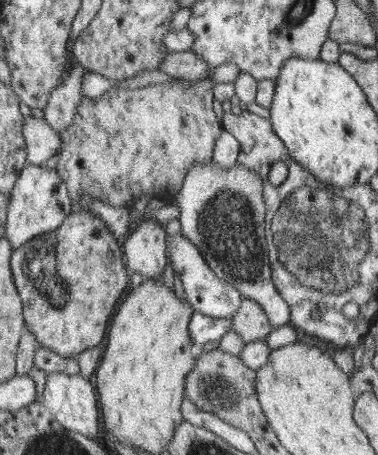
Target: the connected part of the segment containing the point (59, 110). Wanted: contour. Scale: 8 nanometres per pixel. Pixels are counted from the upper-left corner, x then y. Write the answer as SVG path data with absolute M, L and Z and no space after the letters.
M73 63L71 72L68 73L67 79L51 91L50 102L45 107L44 115L47 123L61 134L73 123L73 117L77 113L77 107L82 100L81 84L83 76L89 73L81 64Z

